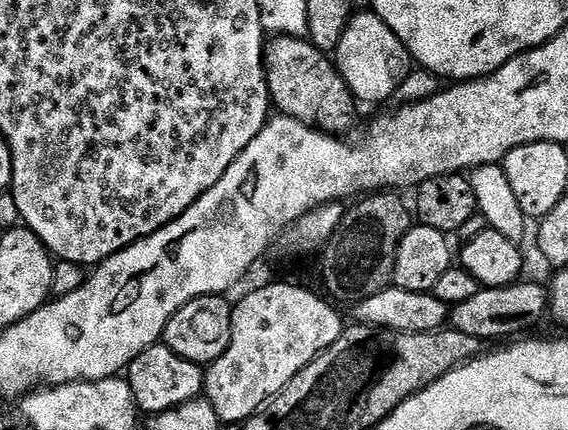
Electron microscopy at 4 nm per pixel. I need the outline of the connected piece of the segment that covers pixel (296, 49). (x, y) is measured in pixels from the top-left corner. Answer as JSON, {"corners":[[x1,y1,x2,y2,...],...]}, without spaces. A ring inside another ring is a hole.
{"corners":[[284,34,272,37,266,43,263,51,263,67,267,69,267,83,269,84,269,92,271,93,271,101,274,109,280,115,295,118,298,122,304,122,307,126,313,126,316,130,321,130,325,134,334,134,336,136,346,135,346,130,351,130,355,126,355,106,357,107,357,99,352,94,351,89,347,86,347,81,339,75,339,67,328,55,321,53,321,51,307,38,290,38]]}

